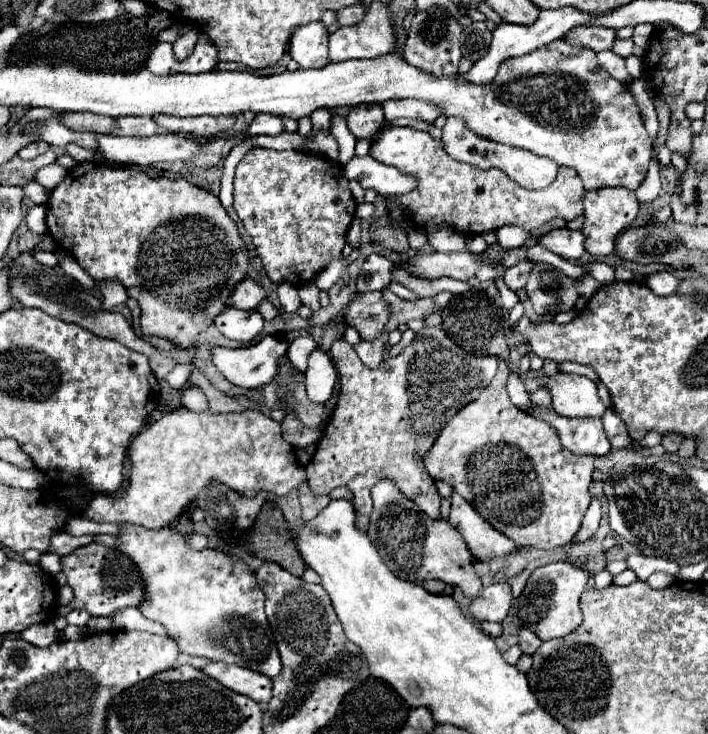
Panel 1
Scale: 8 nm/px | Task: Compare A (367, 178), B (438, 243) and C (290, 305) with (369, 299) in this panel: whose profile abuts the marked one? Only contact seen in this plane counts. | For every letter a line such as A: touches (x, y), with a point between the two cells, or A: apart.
A: apart
B: apart
C: apart

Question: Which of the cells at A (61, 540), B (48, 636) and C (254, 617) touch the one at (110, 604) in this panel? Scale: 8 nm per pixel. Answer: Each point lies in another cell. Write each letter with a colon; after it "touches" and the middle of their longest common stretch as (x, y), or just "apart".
A: touches (78, 547)
B: apart
C: touches (138, 571)

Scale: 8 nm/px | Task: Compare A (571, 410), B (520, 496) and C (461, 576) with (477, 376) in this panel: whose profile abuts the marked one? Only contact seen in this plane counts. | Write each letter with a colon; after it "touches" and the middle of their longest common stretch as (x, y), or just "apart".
A: apart
B: touches (444, 426)
C: touches (402, 493)

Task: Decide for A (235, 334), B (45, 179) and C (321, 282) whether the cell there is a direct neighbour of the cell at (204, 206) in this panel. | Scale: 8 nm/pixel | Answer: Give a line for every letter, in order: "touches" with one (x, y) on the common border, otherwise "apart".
A: touches (219, 315)
B: touches (60, 182)
C: apart

